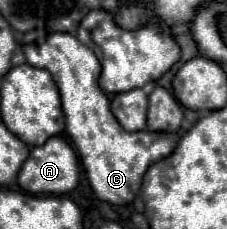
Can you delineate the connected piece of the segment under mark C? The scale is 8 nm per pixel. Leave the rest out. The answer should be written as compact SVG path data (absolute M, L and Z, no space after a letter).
M54 32L54 46L50 46L48 42L44 42L42 46L24 44L22 52L24 52L28 64L52 72L54 82L56 82L56 86L60 90L60 98L62 98L62 110L64 110L64 116L66 116L66 132L70 134L74 146L78 148L80 160L82 160L82 164L86 168L86 174L88 174L88 168L90 168L90 178L88 180L90 180L96 196L100 200L106 200L106 202L118 204L118 206L132 202L136 192L138 192L138 188L140 188L140 184L142 184L142 176L144 176L146 168L152 162L172 154L172 150L176 146L175 138L178 135L182 135L185 131L181 129L177 133L168 133L152 132L152 130L138 130L138 132L124 130L120 126L120 122L116 120L116 116L112 114L112 110L110 110L110 100L104 96L104 90L100 90L100 86L98 86L100 62L96 58L96 54L92 54L92 50L88 46L78 42L78 38L74 34Z

